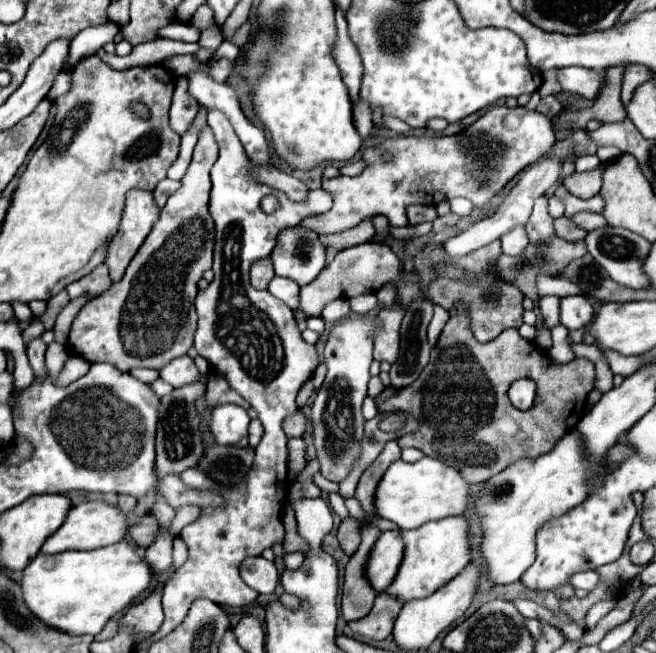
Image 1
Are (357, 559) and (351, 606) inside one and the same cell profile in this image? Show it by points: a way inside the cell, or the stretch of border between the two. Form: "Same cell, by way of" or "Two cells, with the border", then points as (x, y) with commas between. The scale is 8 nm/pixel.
Same cell, by way of (357, 583)

